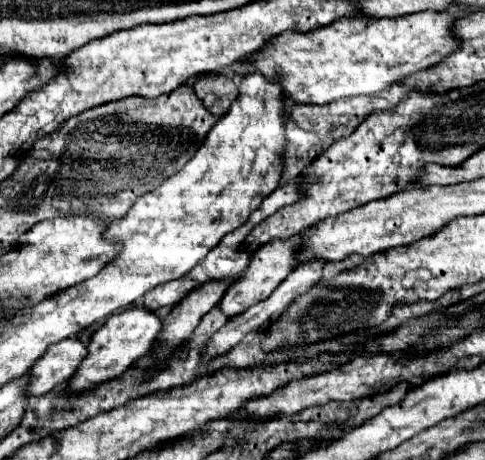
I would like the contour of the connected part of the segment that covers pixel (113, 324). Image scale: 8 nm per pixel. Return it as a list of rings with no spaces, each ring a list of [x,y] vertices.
[[[129,306],[125,310],[115,312],[93,334],[91,344],[87,348],[89,354],[83,360],[83,364],[79,366],[79,372],[75,374],[75,378],[71,378],[69,386],[73,390],[85,390],[85,388],[97,386],[99,382],[121,376],[131,364],[135,364],[135,360],[139,360],[141,356],[145,356],[153,348],[161,328],[163,328],[163,322],[159,320],[159,316],[145,306]]]

